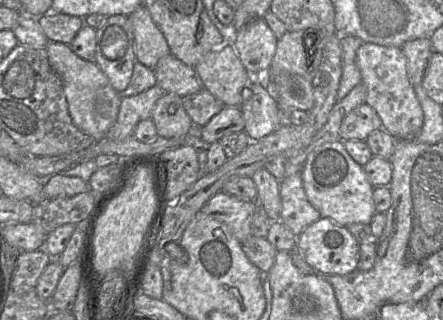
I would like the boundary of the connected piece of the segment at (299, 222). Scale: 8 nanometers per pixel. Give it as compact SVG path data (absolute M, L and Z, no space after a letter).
M302 173L285 176L280 182L282 199L280 221L297 237L310 224L321 218L306 195Z

